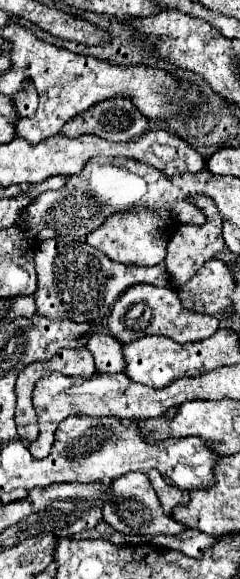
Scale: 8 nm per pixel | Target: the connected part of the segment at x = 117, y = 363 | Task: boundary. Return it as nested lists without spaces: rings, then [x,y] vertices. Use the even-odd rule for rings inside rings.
[[[92,334],[86,348],[96,360],[98,372],[124,372],[126,360],[122,358],[122,344],[110,334]]]

